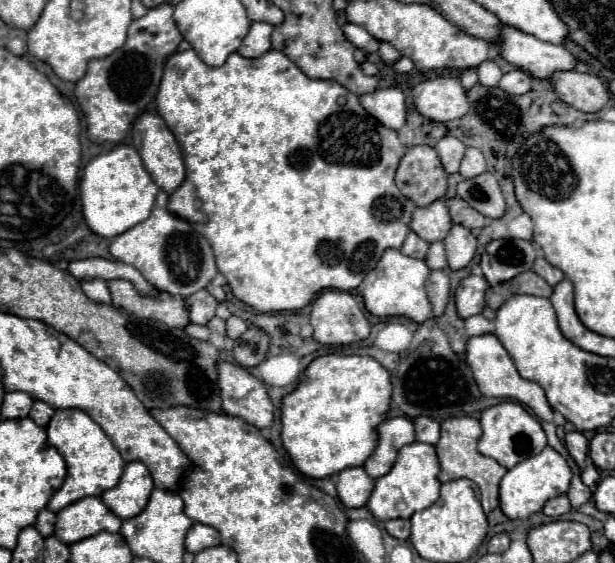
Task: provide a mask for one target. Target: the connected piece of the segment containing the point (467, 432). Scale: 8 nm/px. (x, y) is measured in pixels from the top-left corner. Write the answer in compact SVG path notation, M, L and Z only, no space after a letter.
M452 417L452 419L446 419L442 423L442 437L440 437L438 445L434 445L434 447L438 453L440 465L442 465L440 481L446 483L446 481L460 479L460 477L474 481L480 487L480 503L482 503L484 511L490 513L492 509L498 507L498 485L500 485L500 479L504 477L504 473L508 469L502 467L500 463L496 463L494 459L488 459L488 457L478 453L480 437L482 437L482 429L480 429L478 419L474 419L474 417Z

